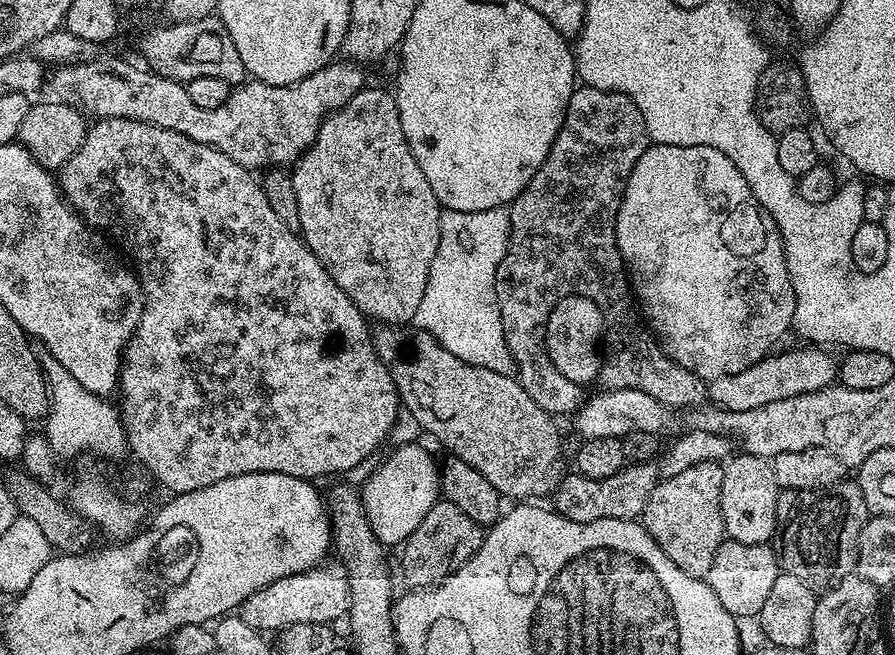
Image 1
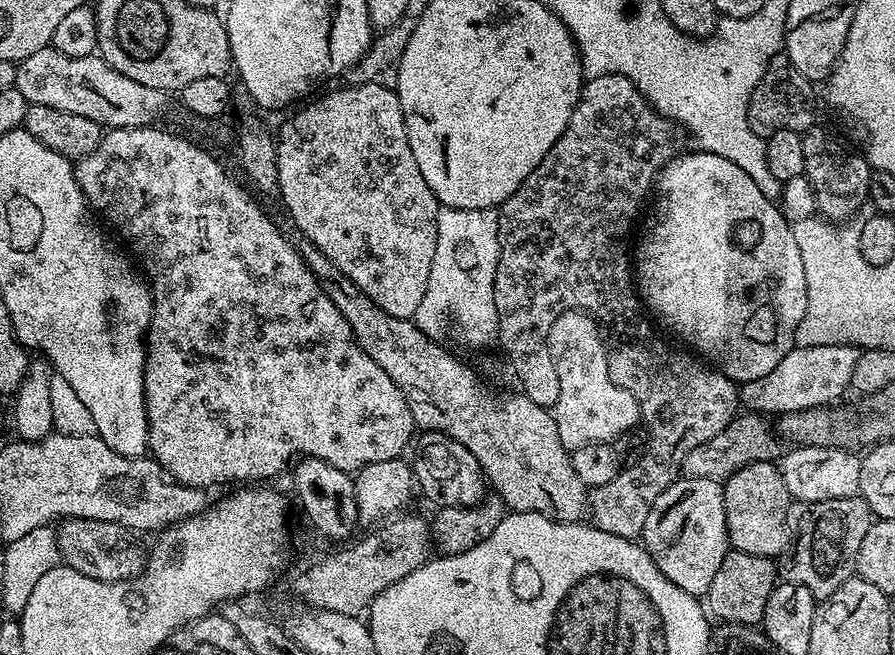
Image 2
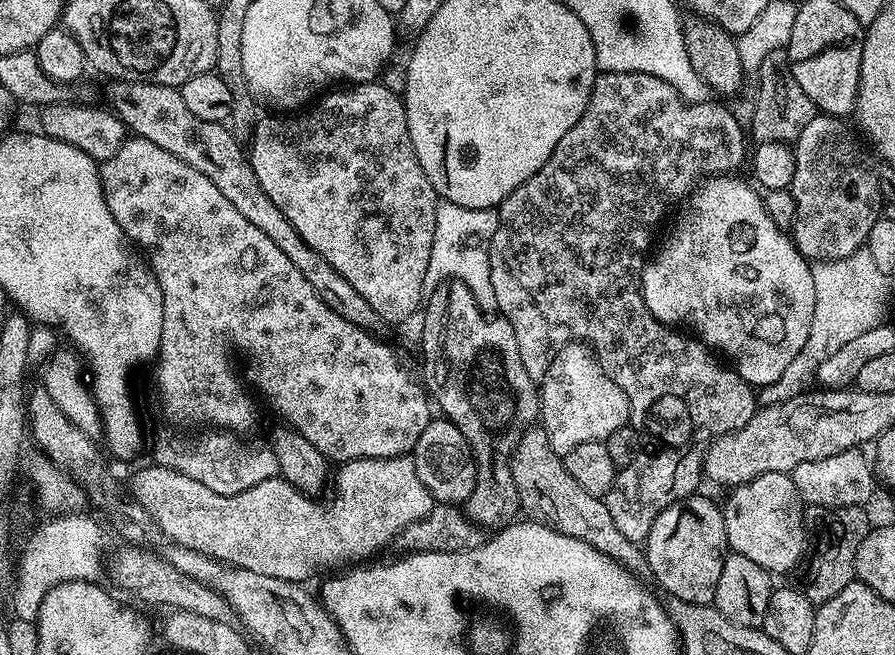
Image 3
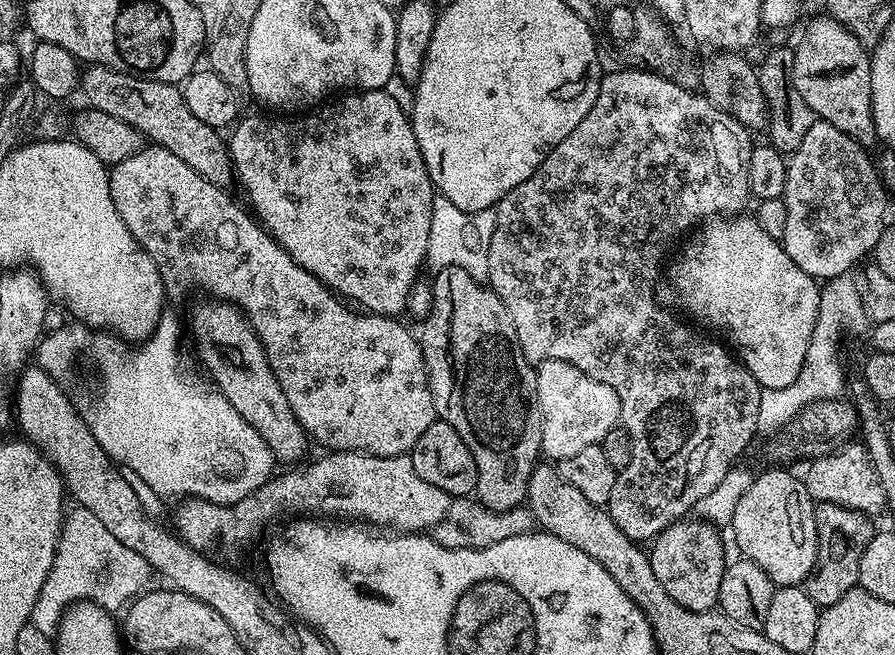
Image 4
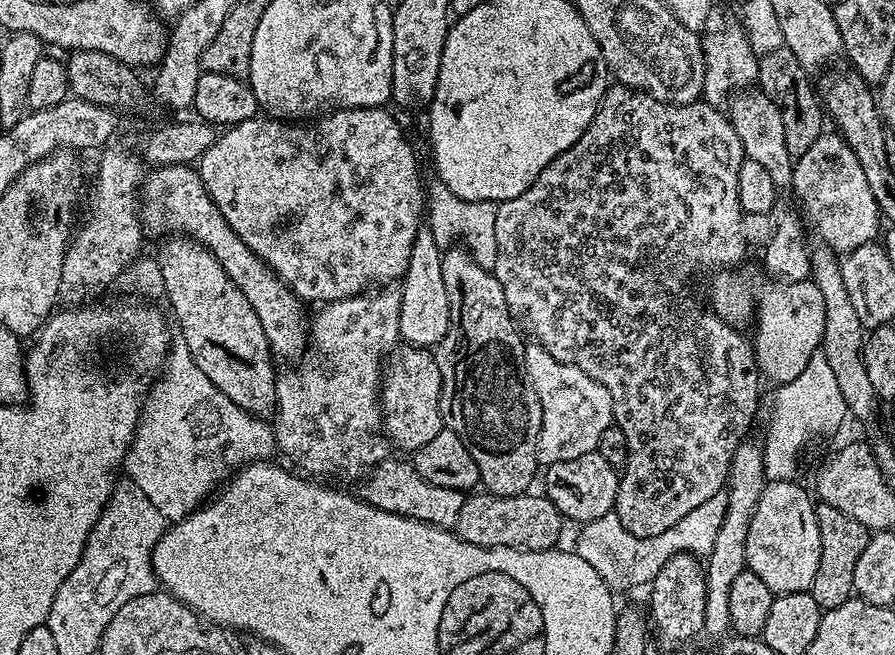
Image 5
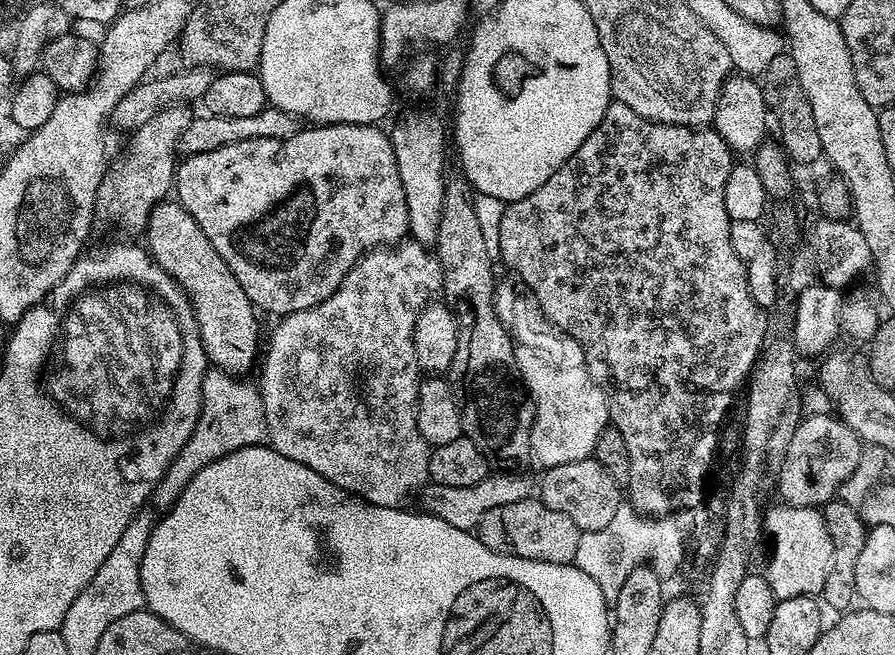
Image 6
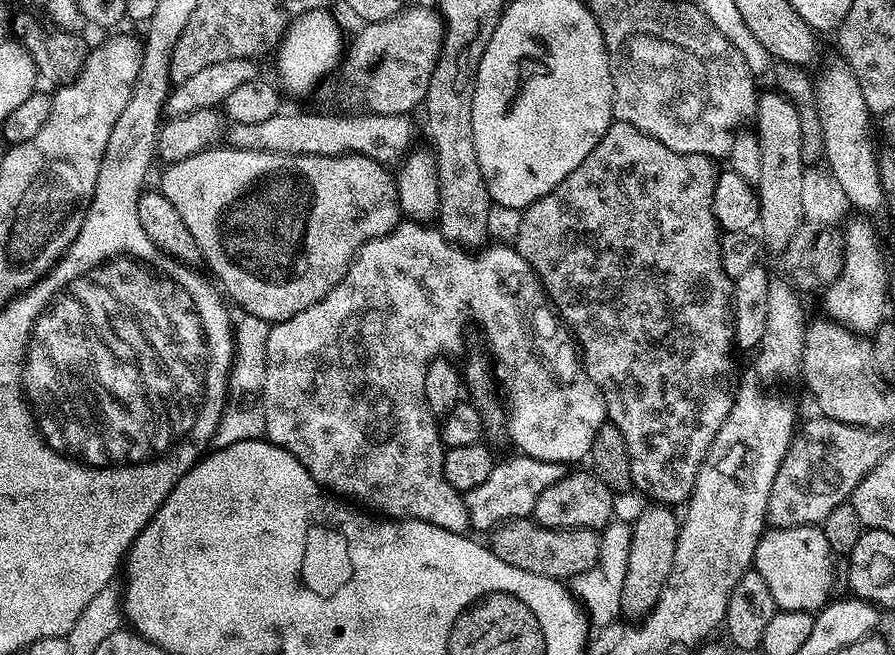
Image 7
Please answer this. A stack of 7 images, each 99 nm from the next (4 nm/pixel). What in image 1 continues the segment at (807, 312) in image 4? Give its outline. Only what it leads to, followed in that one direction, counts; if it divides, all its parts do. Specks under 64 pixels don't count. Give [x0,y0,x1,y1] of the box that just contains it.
[616,143,796,382]

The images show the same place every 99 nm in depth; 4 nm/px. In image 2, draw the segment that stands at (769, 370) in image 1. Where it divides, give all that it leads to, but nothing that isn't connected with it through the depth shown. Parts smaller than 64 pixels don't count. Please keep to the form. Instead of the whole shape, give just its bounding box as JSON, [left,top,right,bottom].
[740,344,861,414]

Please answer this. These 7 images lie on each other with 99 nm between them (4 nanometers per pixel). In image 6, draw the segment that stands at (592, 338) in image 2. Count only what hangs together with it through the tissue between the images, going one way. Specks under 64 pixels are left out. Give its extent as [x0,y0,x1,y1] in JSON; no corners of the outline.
[496,279,610,469]

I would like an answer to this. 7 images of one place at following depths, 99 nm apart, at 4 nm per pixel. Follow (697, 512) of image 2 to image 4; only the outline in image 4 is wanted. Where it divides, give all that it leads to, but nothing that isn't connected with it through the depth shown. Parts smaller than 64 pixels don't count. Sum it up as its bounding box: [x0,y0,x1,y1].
[650,518,726,612]

